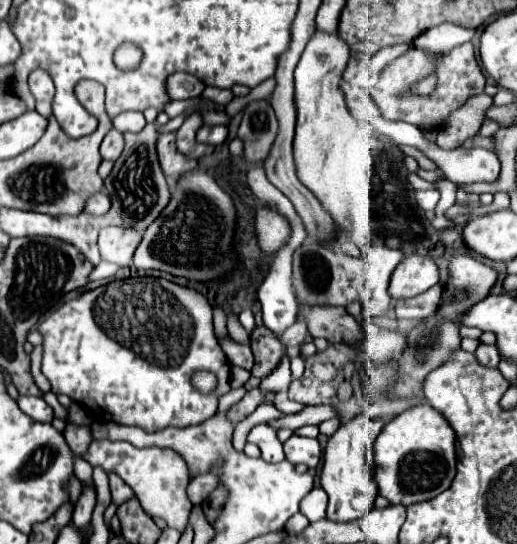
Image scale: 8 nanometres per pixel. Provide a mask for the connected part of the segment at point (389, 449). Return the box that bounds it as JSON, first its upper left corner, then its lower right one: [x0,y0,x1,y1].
[372,403,456,505]

